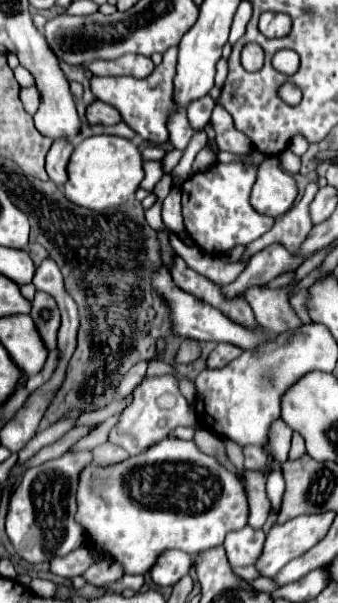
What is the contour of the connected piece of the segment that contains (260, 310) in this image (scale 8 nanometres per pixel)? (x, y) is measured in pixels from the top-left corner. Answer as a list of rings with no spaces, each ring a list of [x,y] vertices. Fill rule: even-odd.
[[[251,287],[245,295],[247,303],[255,313],[257,323],[275,335],[281,335],[285,331],[291,331],[303,325],[295,309],[289,305],[289,299],[287,299],[289,291],[291,287],[289,289]]]

